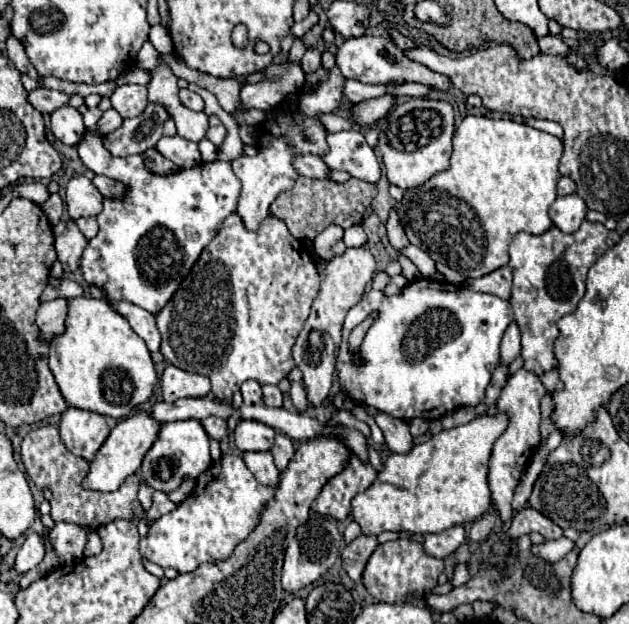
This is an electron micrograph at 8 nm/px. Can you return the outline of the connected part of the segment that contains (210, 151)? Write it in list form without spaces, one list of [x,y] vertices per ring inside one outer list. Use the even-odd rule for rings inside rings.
[[[202,139],[198,147],[200,147],[200,155],[202,155],[202,161],[204,161],[204,163],[218,159],[218,149],[216,149],[216,145],[212,145],[208,139]]]

